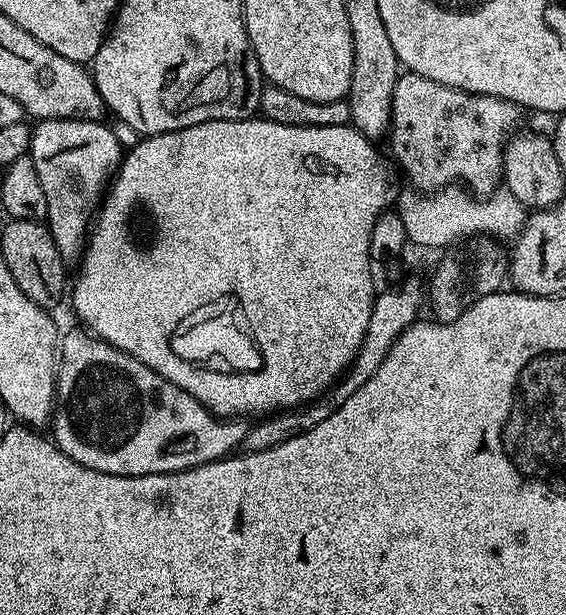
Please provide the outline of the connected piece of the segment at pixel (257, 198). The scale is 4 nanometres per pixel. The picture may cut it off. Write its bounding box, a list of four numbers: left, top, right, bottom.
[71,119,397,419]

